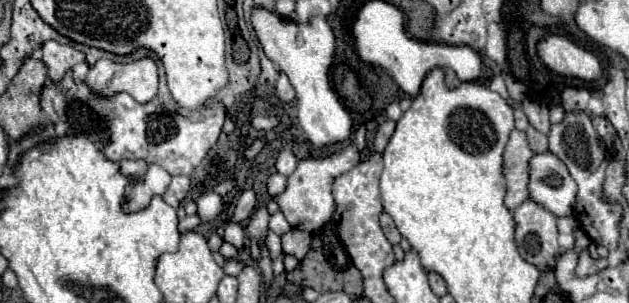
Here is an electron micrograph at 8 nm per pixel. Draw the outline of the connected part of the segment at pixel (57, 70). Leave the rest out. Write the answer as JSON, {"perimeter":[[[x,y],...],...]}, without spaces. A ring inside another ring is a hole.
{"perimeter":[[[48,40],[44,46],[42,46],[42,52],[44,52],[44,58],[42,62],[46,64],[48,68],[48,76],[52,82],[58,82],[62,80],[62,76],[74,68],[74,64],[78,62],[84,62],[84,54],[74,50],[72,46],[64,46],[64,44],[58,44],[54,40]]]}

